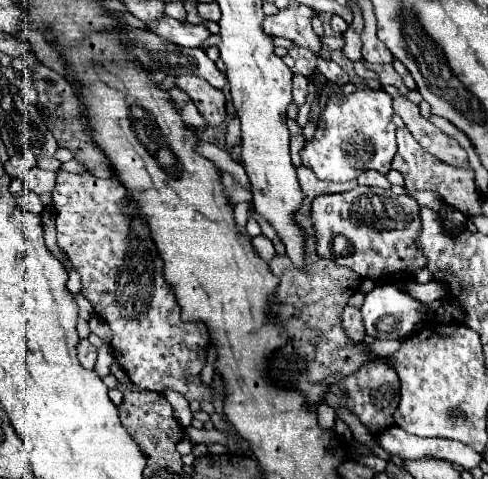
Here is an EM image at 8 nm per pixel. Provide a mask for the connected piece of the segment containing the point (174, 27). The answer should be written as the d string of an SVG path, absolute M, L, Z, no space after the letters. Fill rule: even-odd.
M163 15L159 21L147 21L145 27L181 47L201 47L201 43L209 37L209 29L203 23L193 25L189 21L175 21L167 15Z

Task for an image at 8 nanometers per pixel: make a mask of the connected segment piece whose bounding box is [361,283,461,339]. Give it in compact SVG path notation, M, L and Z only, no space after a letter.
M391 283L375 285L373 291L369 291L365 295L361 315L363 315L363 323L365 323L365 333L371 335L373 339L403 339L403 337L413 333L417 323L421 323L425 313L429 313L431 309L437 311L437 313L443 313L447 319L453 319L453 321L461 319L461 309L457 305L453 305L453 303L423 305L423 303L415 301L413 297L409 297L403 289L399 289L399 287L391 285Z

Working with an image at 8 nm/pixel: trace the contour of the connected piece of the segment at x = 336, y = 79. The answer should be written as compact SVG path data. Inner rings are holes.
M317 57L317 67L319 67L319 71L323 73L323 77L325 77L327 81L335 83L337 87L343 87L343 85L349 81L347 73L345 73L337 63L333 63L333 61L323 61L323 59Z

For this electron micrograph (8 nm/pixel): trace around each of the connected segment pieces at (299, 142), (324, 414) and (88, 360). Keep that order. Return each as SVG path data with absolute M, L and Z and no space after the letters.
M293 135L290 138L290 154L293 165L297 168L301 165L300 150L304 147L306 139L303 135Z
M319 403L317 405L317 421L319 421L319 427L321 429L331 431L335 427L335 411L329 405Z
M81 339L79 345L77 345L77 353L79 353L79 361L83 367L89 367L93 369L95 361L97 361L97 349L87 341L87 339Z

